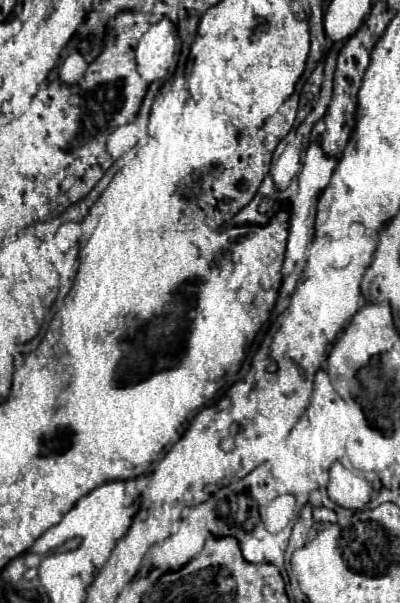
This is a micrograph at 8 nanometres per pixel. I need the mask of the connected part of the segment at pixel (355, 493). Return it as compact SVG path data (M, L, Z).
M335 461L329 469L329 485L327 493L331 501L345 509L363 509L371 495L371 483L345 469L339 461Z

